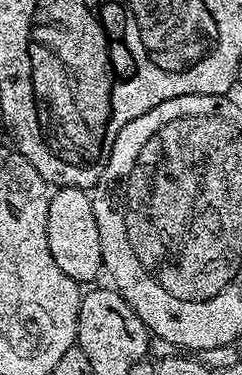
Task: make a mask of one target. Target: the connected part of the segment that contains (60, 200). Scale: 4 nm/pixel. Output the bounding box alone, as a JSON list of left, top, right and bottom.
[47,187,102,285]

